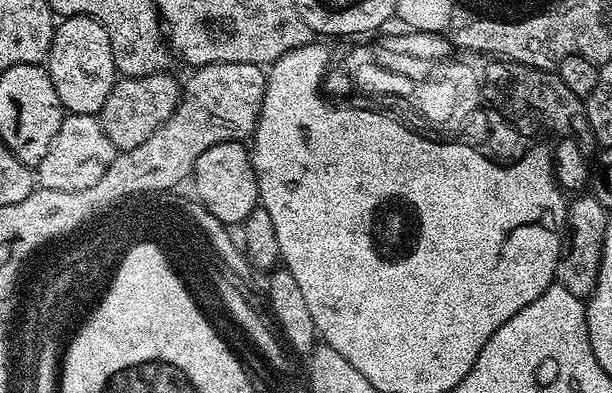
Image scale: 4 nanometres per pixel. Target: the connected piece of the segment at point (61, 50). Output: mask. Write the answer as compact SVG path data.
M63 17L54 26L50 52L46 55L44 68L56 87L63 110L67 114L101 114L104 99L112 91L116 70L112 59L112 43L108 43L108 31L91 17Z

